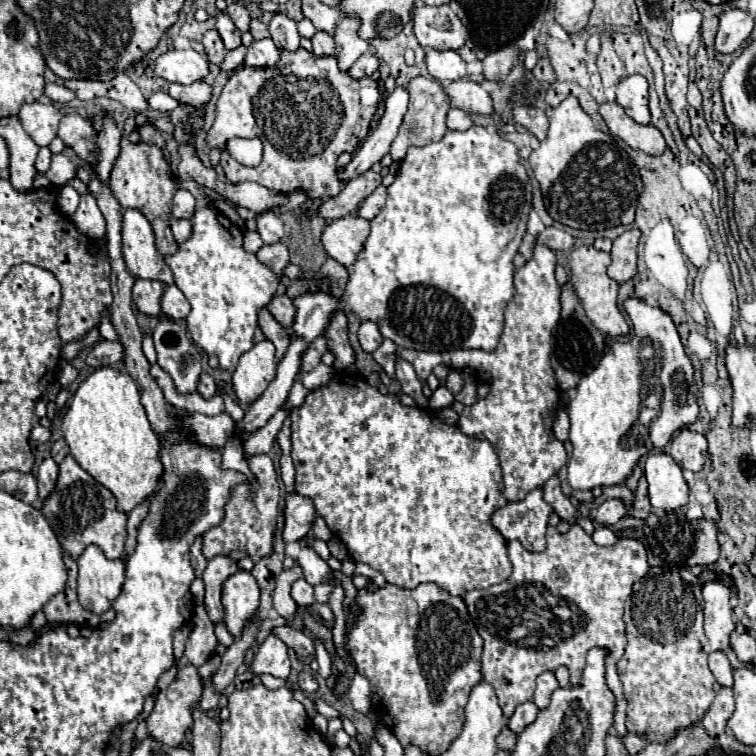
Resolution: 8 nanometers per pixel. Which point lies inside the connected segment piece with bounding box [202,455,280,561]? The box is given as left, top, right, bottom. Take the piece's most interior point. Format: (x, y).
(251, 515)

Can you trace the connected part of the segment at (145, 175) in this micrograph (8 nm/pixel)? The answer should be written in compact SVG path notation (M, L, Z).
M124 137L118 163L114 165L114 171L110 175L110 189L122 209L138 209L150 221L156 235L156 249L160 255L176 251L178 243L170 231L170 203L176 191L176 181L172 181L170 165L164 161L164 155L158 147L146 143L130 143Z

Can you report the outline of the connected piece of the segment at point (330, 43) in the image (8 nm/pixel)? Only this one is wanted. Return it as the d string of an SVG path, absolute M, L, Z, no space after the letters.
M318 31L312 37L312 53L314 55L332 55L334 53L334 39L324 31Z

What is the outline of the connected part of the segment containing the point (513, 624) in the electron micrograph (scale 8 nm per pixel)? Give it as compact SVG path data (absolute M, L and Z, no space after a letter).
M572 525L566 535L562 535L556 527L548 527L546 539L548 549L540 553L524 549L520 541L508 543L508 557L514 565L510 577L512 587L490 587L464 595L470 617L474 619L474 625L484 639L482 675L494 687L504 717L510 717L520 703L534 699L534 683L542 671L554 671L560 665L566 665L570 669L570 681L574 685L582 677L582 667L586 665L586 651L590 647L610 647L610 659L606 659L606 681L616 695L614 733L622 739L626 735L626 703L622 695L622 683L616 673L616 661L622 657L622 651L626 647L626 623L622 619L624 603L632 593L634 581L642 579L650 569L646 549L640 541L626 537L622 537L616 545L600 547L592 541L588 533L584 533L580 525Z

